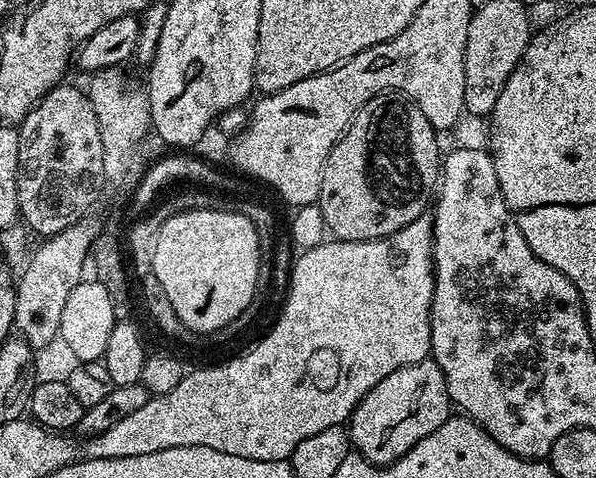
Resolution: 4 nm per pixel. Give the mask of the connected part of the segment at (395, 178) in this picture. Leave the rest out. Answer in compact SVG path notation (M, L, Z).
M382 94L367 101L353 115L349 129L337 139L323 166L319 207L326 229L339 240L384 240L415 222L439 184L437 136L427 114L402 95Z

